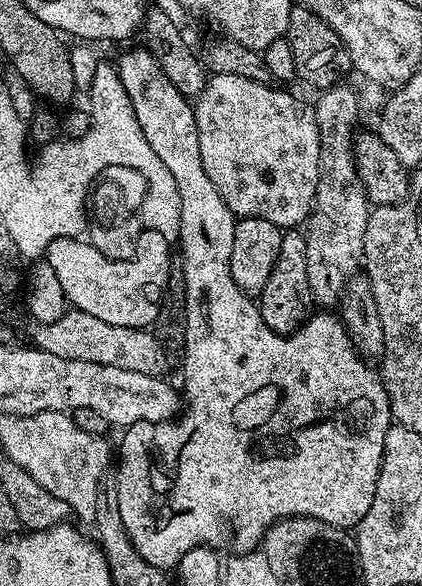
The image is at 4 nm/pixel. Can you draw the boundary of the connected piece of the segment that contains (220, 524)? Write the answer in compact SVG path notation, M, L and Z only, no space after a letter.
M138 47L129 49L120 60L117 60L117 67L121 86L125 86L125 94L129 94L129 102L133 106L133 114L137 114L137 126L141 126L141 134L145 134L145 142L153 146L153 154L157 154L157 158L161 158L169 174L173 174L173 182L177 182L177 194L181 198L181 230L177 241L177 252L183 257L185 298L187 299L185 302L187 311L185 346L181 353L181 359L183 359L181 396L185 401L185 407L176 419L162 420L156 424L137 422L126 425L122 429L123 441L120 442L119 448L117 444L119 481L113 485L117 506L121 506L121 522L137 554L141 554L141 558L145 558L149 566L157 566L164 570L174 569L181 557L194 548L222 550L221 548L235 544L236 553L258 549L271 525L279 520L288 520L290 516L308 516L338 528L354 529L361 522L361 518L369 514L369 506L373 506L373 494L377 490L377 478L385 450L385 434L389 434L393 423L391 403L389 394L383 385L383 377L376 369L374 372L367 365L370 363L359 355L342 319L330 311L316 311L290 336L282 336L269 330L269 326L265 326L259 313L258 303L239 289L237 282L233 282L233 274L229 270L229 254L233 254L233 230L237 218L229 210L229 206L225 206L225 198L217 194L217 186L209 182L209 174L205 174L205 166L201 166L201 142L197 142L197 122L192 101L181 95L177 86L169 82L169 78L165 78L161 66L157 66L157 58L153 58L153 54L149 54L146 47Z

